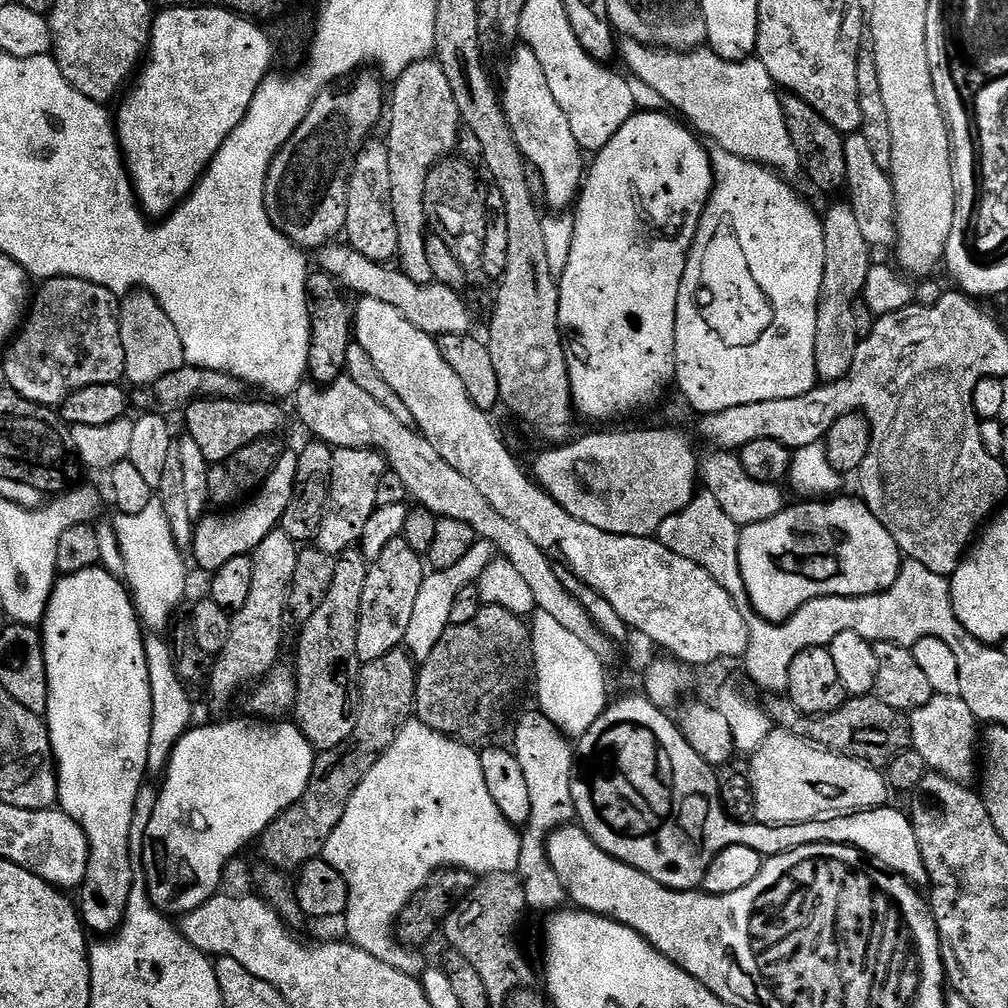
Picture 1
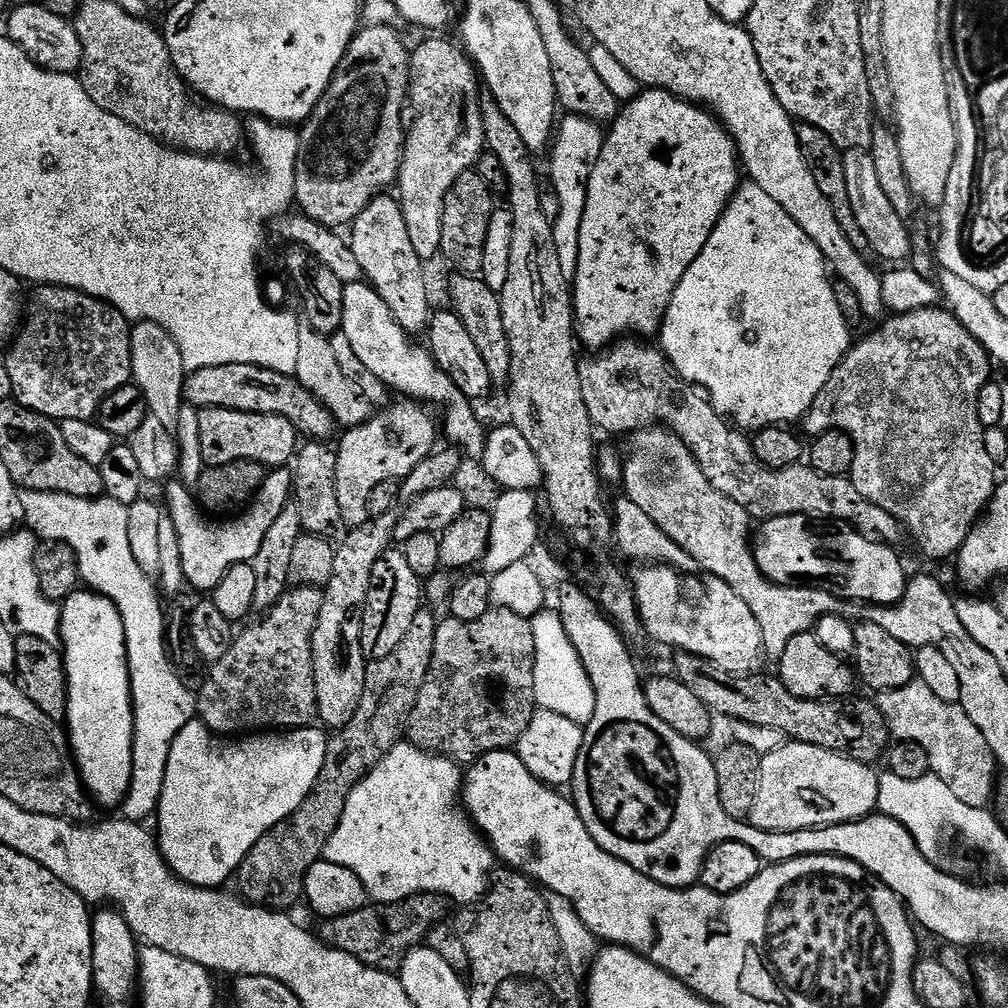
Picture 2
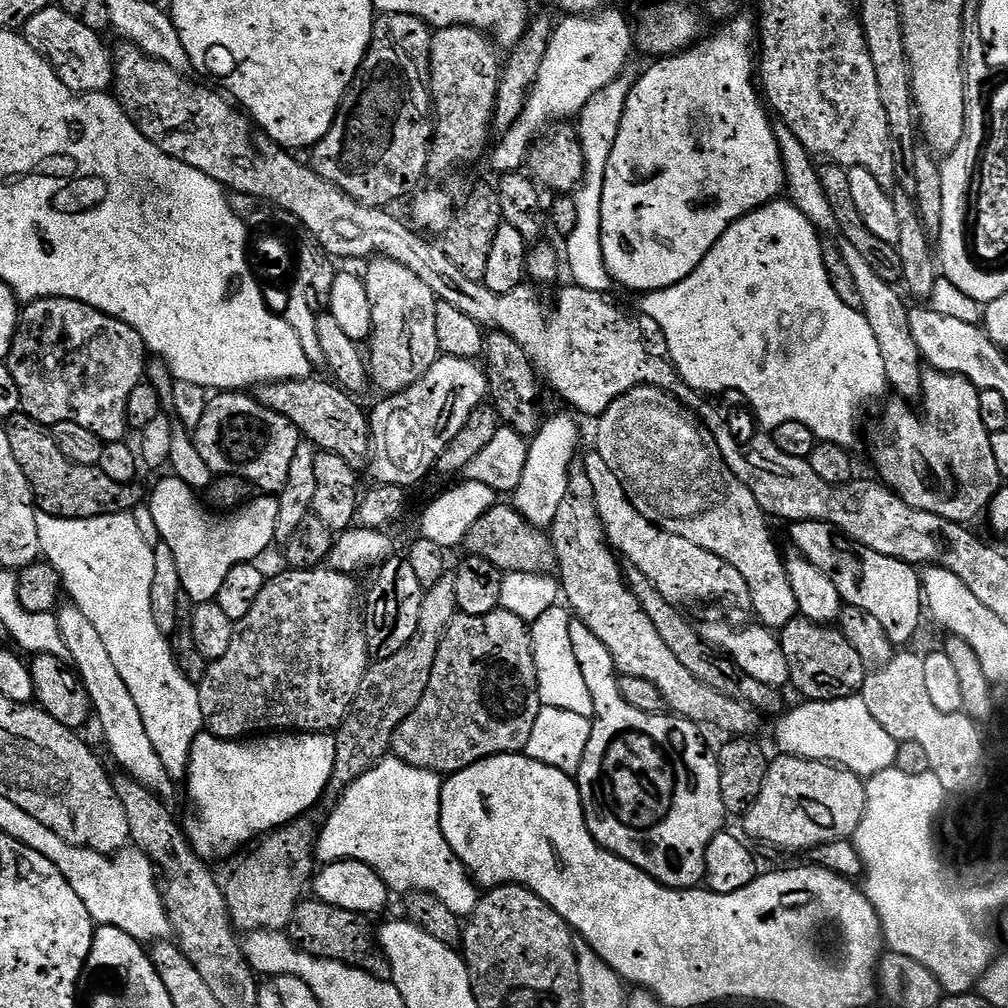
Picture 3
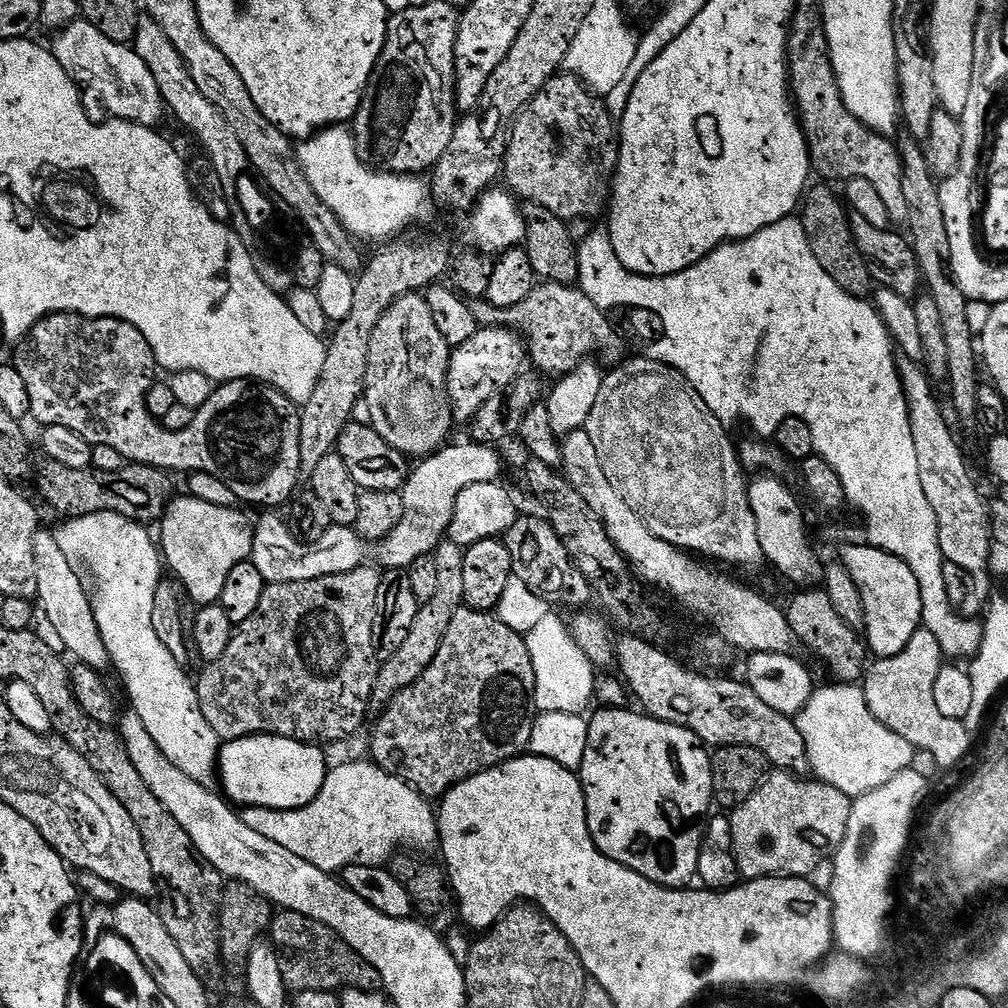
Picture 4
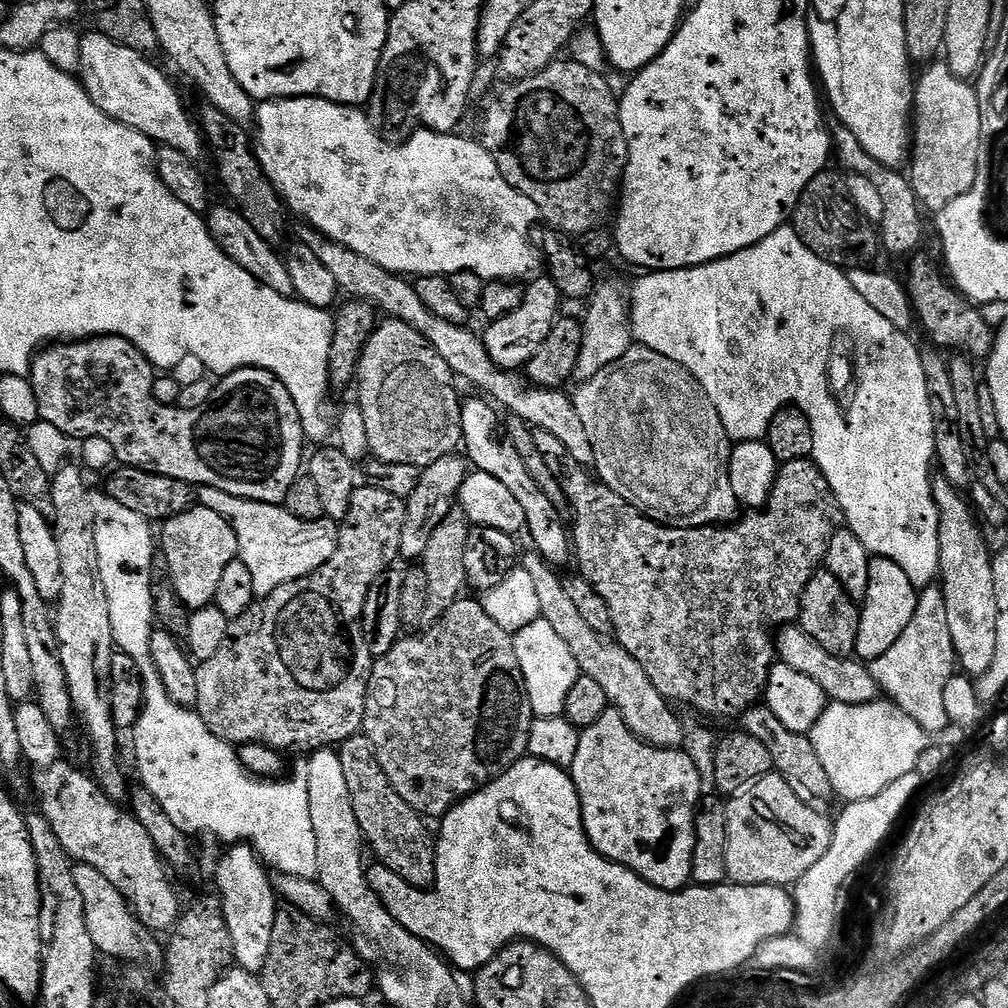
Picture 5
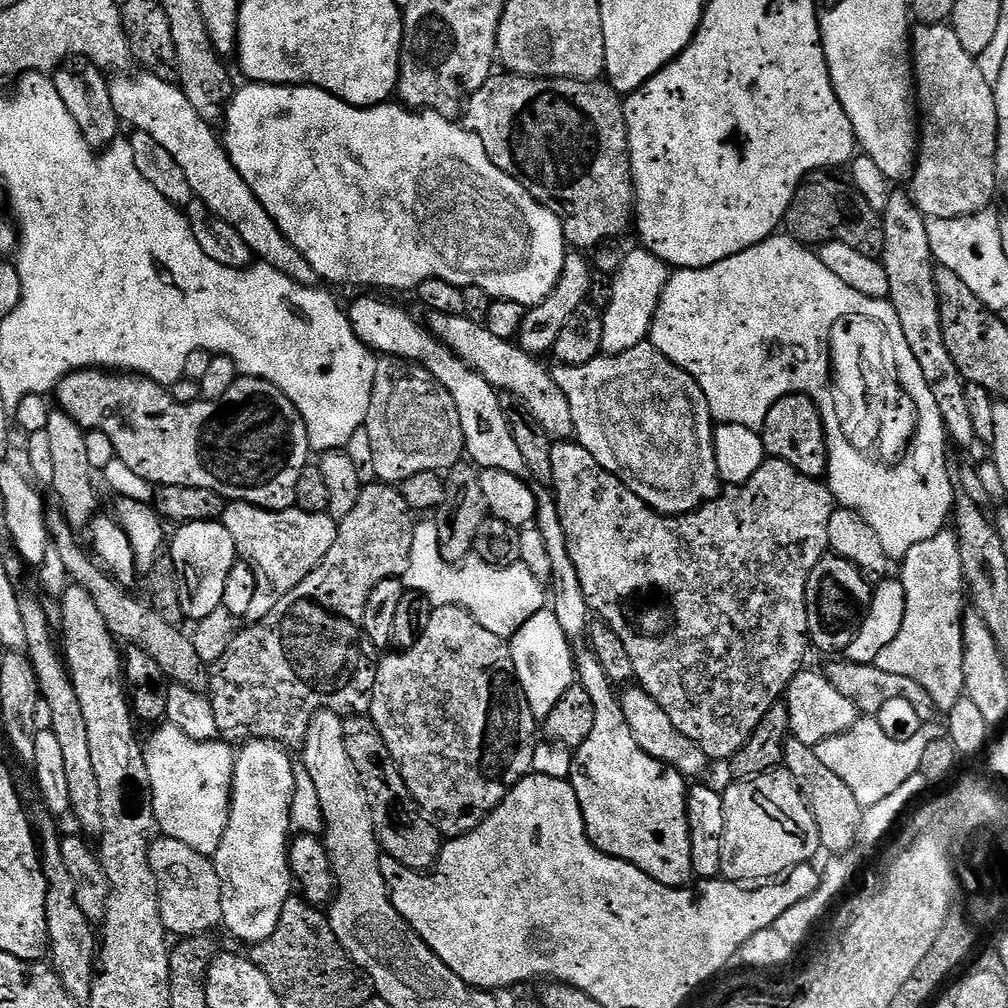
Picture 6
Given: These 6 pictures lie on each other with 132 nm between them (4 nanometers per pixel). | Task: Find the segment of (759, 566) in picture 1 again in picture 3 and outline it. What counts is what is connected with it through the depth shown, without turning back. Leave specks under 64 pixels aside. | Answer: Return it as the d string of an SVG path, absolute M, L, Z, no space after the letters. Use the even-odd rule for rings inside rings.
M797 520L791 525L791 528L792 544L796 547L793 549L805 560L818 566L818 570L822 570L822 574L826 574L826 578L830 578L830 582L834 582L841 601L849 608L866 610L866 614L870 614L870 618L878 618L878 622L882 622L882 630L886 630L893 645L907 645L904 643L920 628L920 608L922 612L921 573L913 565L907 564L905 560L890 558L886 554L878 554L872 548L857 544L856 541L848 539L843 532L826 522Z

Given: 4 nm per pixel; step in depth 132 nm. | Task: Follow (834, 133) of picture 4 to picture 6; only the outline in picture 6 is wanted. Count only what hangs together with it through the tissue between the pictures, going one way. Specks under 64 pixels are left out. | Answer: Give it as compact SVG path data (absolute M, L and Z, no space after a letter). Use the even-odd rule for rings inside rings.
M898 190L891 193L889 205L882 213L882 219L884 222L884 254L882 259L886 266L886 274L890 274L890 299L902 324L906 343L913 350L914 358L918 360L918 364L922 368L926 383L930 386L935 401L938 402L938 409L941 411L942 422L947 432L947 439L953 445L956 443L960 448L977 447L978 441L974 434L974 421L970 418L970 405L967 404L966 394L964 393L966 383L946 348L946 339L943 338L942 314L939 313L939 290L936 288L935 282L936 268L930 250L928 220L916 209L916 203L913 202L911 195L907 191L898 192Z

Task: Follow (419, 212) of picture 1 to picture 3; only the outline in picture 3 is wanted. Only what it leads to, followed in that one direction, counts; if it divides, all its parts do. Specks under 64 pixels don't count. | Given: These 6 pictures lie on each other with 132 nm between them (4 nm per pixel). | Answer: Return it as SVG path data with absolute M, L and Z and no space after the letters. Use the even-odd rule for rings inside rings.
M456 24L453 28L433 31L426 69L435 116L432 149L428 155L429 177L444 176L451 168L478 159L480 151L489 147L488 128L490 132L494 124L496 87L502 71L502 60L496 57L496 52L497 45L476 28Z

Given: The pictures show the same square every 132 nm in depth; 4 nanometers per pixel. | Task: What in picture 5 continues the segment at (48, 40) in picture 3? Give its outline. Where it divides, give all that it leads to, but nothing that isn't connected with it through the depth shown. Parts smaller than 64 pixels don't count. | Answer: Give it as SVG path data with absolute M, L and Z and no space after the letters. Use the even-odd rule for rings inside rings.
M93 30L89 36L83 37L82 52L83 71L88 72L88 80L92 83L93 89L91 88L91 91L94 93L94 99L107 116L138 130L142 134L146 134L157 145L172 147L194 161L201 159L200 155L206 152L206 140L198 127L197 121L193 117L192 120L188 117L188 112L184 109L184 104L180 101L175 86L151 64L153 61L149 57L140 56L134 50L114 42L99 30Z

